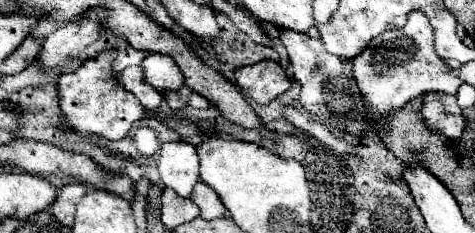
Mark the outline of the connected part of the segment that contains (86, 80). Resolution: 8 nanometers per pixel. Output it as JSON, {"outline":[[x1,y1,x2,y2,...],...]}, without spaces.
{"outline":[[100,53,86,63,82,63,74,73,62,75,58,81,58,95,60,95,60,111,64,117,62,131,74,131,80,137,92,137,100,135,112,141,118,141,128,135,130,125,138,119,150,117,146,109,138,103,138,99,122,89,112,73,112,61,116,53]]}

